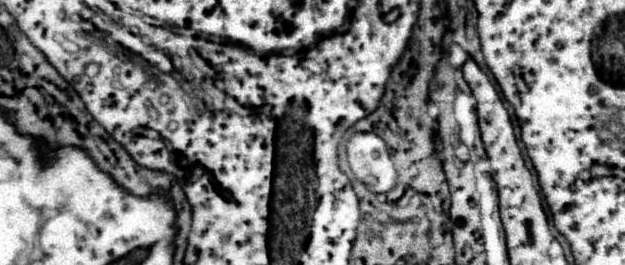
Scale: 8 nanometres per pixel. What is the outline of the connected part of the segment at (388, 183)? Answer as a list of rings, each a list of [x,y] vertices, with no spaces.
[[[354,133],[346,143],[348,163],[358,181],[372,193],[386,193],[396,183],[396,169],[382,137],[374,133]]]

